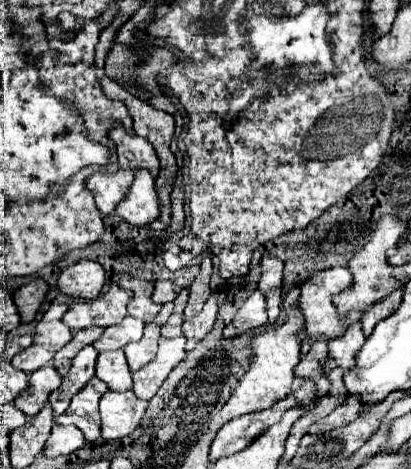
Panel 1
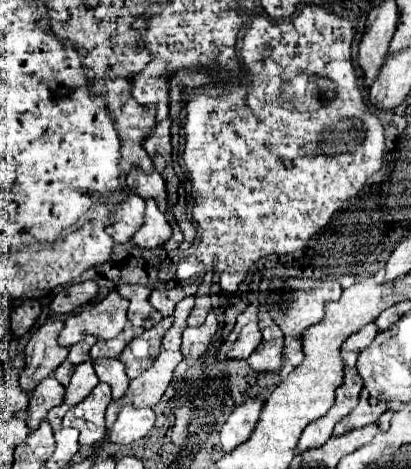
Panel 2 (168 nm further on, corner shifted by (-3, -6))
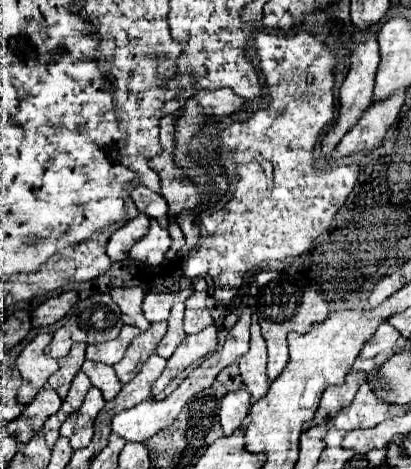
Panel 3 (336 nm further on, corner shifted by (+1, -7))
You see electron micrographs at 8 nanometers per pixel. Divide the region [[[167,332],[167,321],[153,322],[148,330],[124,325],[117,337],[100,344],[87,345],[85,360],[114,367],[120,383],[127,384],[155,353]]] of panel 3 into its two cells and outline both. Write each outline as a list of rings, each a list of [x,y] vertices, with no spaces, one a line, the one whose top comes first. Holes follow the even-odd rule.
[[[167,321],[153,322],[148,330],[141,331],[131,342],[125,356],[114,370],[120,383],[127,384],[141,370],[148,357],[155,353],[160,340],[167,332]]]
[[[124,325],[117,337],[100,344],[87,345],[85,360],[91,360],[114,367],[125,356],[131,342],[141,331],[135,326]]]

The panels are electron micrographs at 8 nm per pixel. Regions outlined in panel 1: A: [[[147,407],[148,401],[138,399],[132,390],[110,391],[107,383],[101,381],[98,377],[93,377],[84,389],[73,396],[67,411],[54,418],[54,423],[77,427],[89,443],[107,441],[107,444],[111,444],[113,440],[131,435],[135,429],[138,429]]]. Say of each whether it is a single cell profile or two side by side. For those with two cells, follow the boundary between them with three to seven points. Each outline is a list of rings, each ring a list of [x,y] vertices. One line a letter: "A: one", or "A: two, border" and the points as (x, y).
A: two, border (109, 390), (98, 400), (97, 406), (101, 440)

